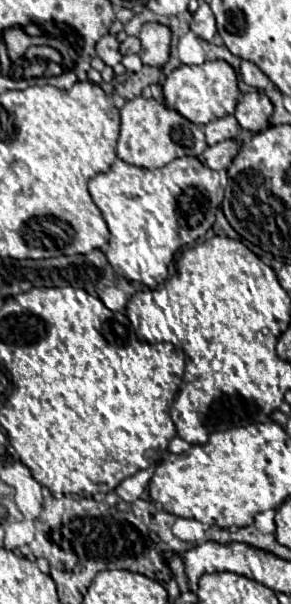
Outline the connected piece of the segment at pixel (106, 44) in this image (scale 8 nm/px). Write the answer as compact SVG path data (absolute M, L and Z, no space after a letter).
M105 34L99 42L97 42L97 54L101 56L101 60L107 66L115 66L121 62L121 52L119 52L119 42L113 34Z

